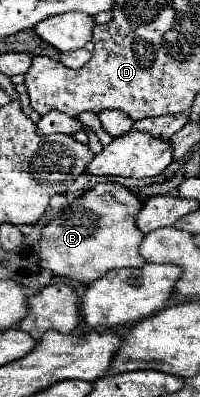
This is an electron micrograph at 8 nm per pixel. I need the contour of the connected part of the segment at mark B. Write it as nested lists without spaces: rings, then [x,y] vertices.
[[[96,183],[84,195],[66,205],[44,229],[40,239],[40,265],[54,275],[92,283],[112,269],[144,267],[140,243],[144,233],[136,227],[142,199],[118,183]]]

